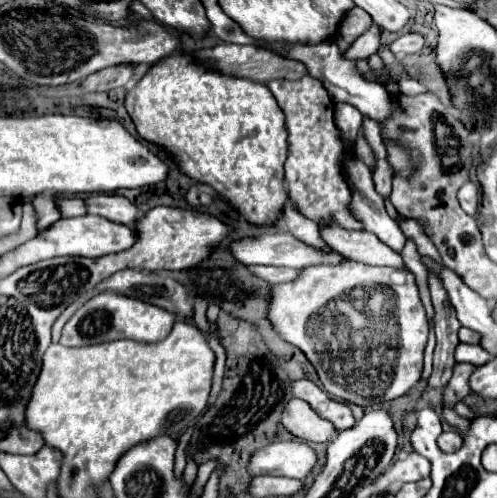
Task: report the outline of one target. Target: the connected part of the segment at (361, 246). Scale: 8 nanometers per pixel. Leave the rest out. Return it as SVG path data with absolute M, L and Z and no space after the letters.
M323 224L319 228L321 238L325 244L329 244L333 250L341 252L343 256L371 264L371 266L391 266L391 268L403 268L401 254L391 250L387 244L383 244L375 234L363 230L363 232L349 232L345 228L339 228L337 224Z

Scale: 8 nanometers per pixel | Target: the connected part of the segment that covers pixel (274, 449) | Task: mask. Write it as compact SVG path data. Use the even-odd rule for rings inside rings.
M273 442L259 452L249 462L251 474L255 476L287 476L287 478L307 478L317 464L315 450L305 442Z

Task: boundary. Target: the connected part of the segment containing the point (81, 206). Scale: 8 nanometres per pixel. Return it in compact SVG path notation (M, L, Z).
M56 196L54 202L62 218L82 216L87 212L84 200L80 198L62 198Z

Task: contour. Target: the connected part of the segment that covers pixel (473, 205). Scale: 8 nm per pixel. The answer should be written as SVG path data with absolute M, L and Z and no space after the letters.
M467 182L467 184L459 190L459 202L461 202L461 208L463 208L467 214L471 214L471 216L477 214L479 192L481 192L481 188L479 188L477 182Z

